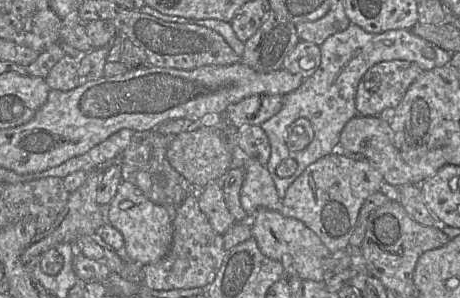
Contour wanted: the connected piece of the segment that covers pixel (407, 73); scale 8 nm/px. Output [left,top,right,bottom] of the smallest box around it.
[356,60,423,118]

